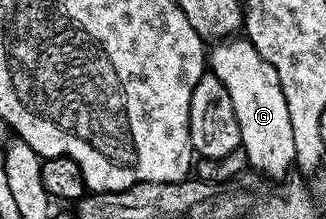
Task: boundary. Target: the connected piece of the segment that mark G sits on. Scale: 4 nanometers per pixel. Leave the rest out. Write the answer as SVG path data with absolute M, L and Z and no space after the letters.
M227 37L215 42L208 51L208 67L223 82L231 97L232 109L235 110L236 121L239 122L241 148L247 153L249 166L255 172L266 176L267 180L279 181L295 166L294 146L292 145L292 121L288 121L288 101L284 101L284 93L278 84L276 69L256 53L249 39L245 37Z

